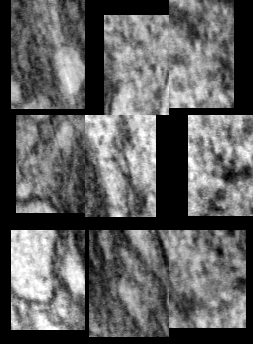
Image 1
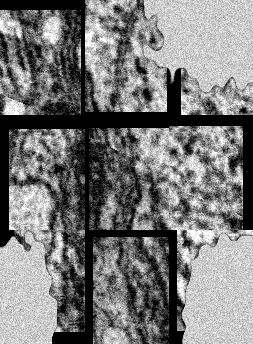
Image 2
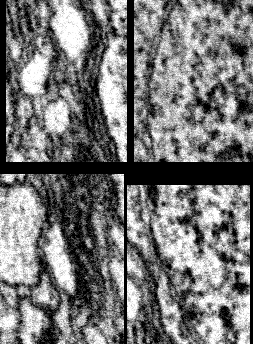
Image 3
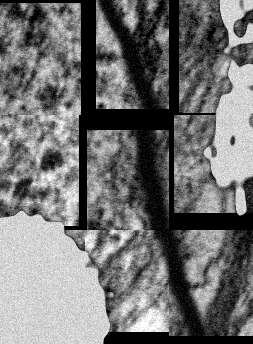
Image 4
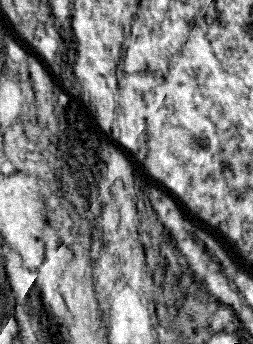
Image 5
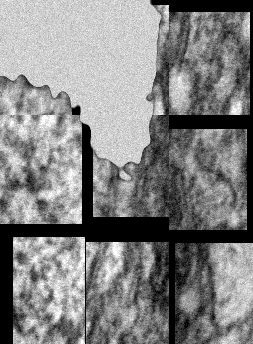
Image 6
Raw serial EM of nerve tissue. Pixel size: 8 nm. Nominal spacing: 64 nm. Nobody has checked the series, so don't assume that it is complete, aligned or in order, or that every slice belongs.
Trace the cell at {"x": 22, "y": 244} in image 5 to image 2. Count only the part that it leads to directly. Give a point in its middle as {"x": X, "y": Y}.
{"x": 26, "y": 210}

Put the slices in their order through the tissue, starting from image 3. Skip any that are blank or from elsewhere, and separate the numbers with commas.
3, 1, 6, 2, 5, 4

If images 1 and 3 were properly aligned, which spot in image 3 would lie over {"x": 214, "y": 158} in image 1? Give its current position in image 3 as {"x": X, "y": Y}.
{"x": 205, "y": 136}

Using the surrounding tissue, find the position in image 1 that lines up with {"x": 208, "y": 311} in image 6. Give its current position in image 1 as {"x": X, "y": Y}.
{"x": 58, "y": 286}

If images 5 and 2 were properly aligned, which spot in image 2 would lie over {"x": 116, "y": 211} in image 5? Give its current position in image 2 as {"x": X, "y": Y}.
{"x": 99, "y": 254}

